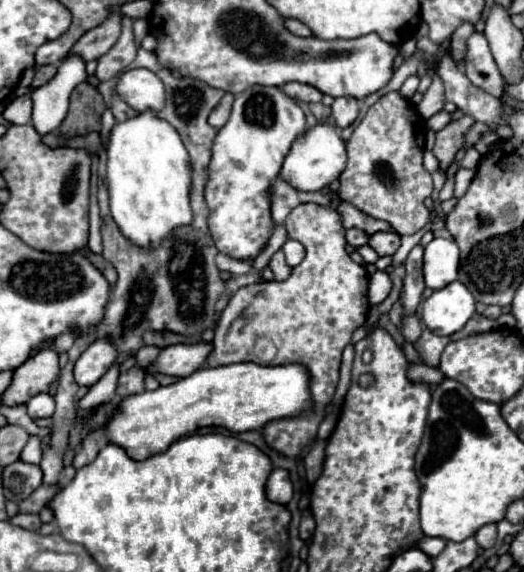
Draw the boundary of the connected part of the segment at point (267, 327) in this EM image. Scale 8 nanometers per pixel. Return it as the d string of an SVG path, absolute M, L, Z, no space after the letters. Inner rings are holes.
M331 194L331 208L299 204L287 216L287 234L305 246L305 260L291 270L287 280L249 284L231 296L217 322L215 338L211 342L213 350L207 358L209 368L239 362L255 362L261 366L303 364L307 368L311 408L295 418L271 420L261 430L267 446L287 458L297 458L301 450L315 440L325 408L329 406L339 382L343 348L351 342L353 332L363 326L369 310L369 275L345 252L345 228L335 212L337 202L339 198ZM261 336L271 338L275 344L273 360L257 356L255 344Z

